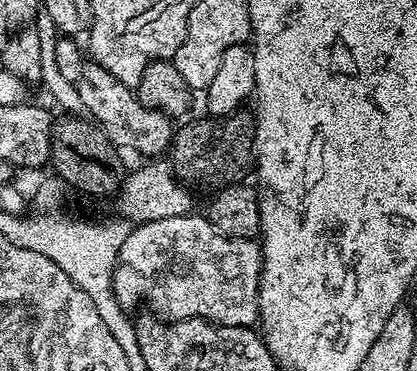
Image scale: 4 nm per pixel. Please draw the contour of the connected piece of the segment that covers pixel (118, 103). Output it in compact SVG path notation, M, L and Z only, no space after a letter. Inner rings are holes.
M86 61L82 65L82 71L78 73L75 85L91 122L104 132L113 147L117 149L129 147L140 155L148 155L144 157L160 157L163 156L160 155L163 151L165 154L171 148L174 134L173 120L158 109L142 105L136 98L133 88L117 81L109 71L102 69L102 65Z

